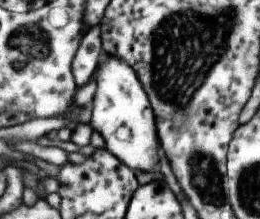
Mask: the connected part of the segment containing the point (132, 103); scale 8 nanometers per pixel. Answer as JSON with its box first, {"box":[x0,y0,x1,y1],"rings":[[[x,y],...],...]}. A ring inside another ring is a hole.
{"box":[91,56,160,174],"rings":[[[109,56],[106,63],[99,64],[94,80],[97,88],[92,102],[91,127],[103,136],[105,147],[135,174],[156,171],[160,148],[156,117],[137,74],[122,59]]]}

